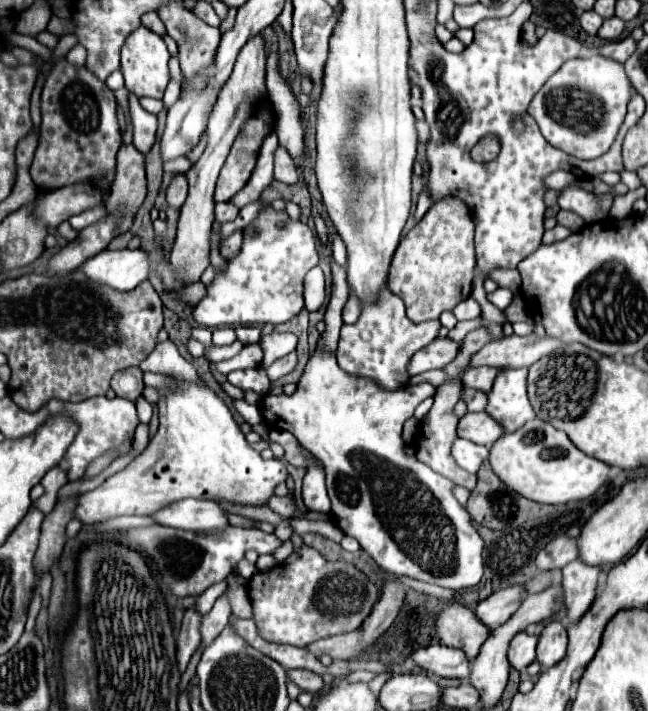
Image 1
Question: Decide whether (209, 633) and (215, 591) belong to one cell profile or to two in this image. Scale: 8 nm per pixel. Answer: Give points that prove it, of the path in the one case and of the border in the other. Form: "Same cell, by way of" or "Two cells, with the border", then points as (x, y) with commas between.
Two cells, with the border (201, 616), (204, 616), (204, 614), (208, 614), (208, 612), (212, 610), (212, 606), (214, 606), (214, 604), (216, 603), (216, 600), (223, 596)

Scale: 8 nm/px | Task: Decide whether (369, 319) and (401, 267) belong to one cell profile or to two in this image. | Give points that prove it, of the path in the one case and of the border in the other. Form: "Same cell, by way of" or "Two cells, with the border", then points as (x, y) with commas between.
Two cells, with the border (387, 289), (390, 289), (404, 301), (406, 314), (412, 322), (422, 323), (439, 320)

